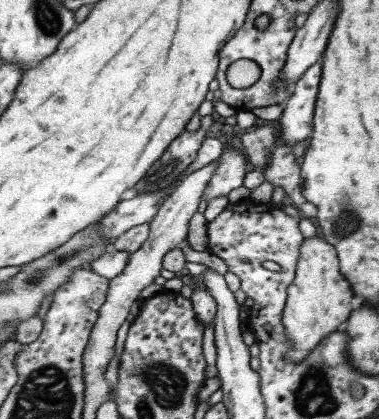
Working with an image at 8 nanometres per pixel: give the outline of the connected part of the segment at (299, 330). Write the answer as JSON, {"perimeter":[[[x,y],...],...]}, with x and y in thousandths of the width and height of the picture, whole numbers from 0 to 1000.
{"perimeter":[[[834,558],[802,568],[786,587],[789,613],[781,625],[781,654],[765,683],[741,747],[749,802],[765,816],[749,854],[770,869],[786,869],[807,845],[852,807],[900,783],[934,737],[939,721],[918,673],[892,649],[887,597]]]}

